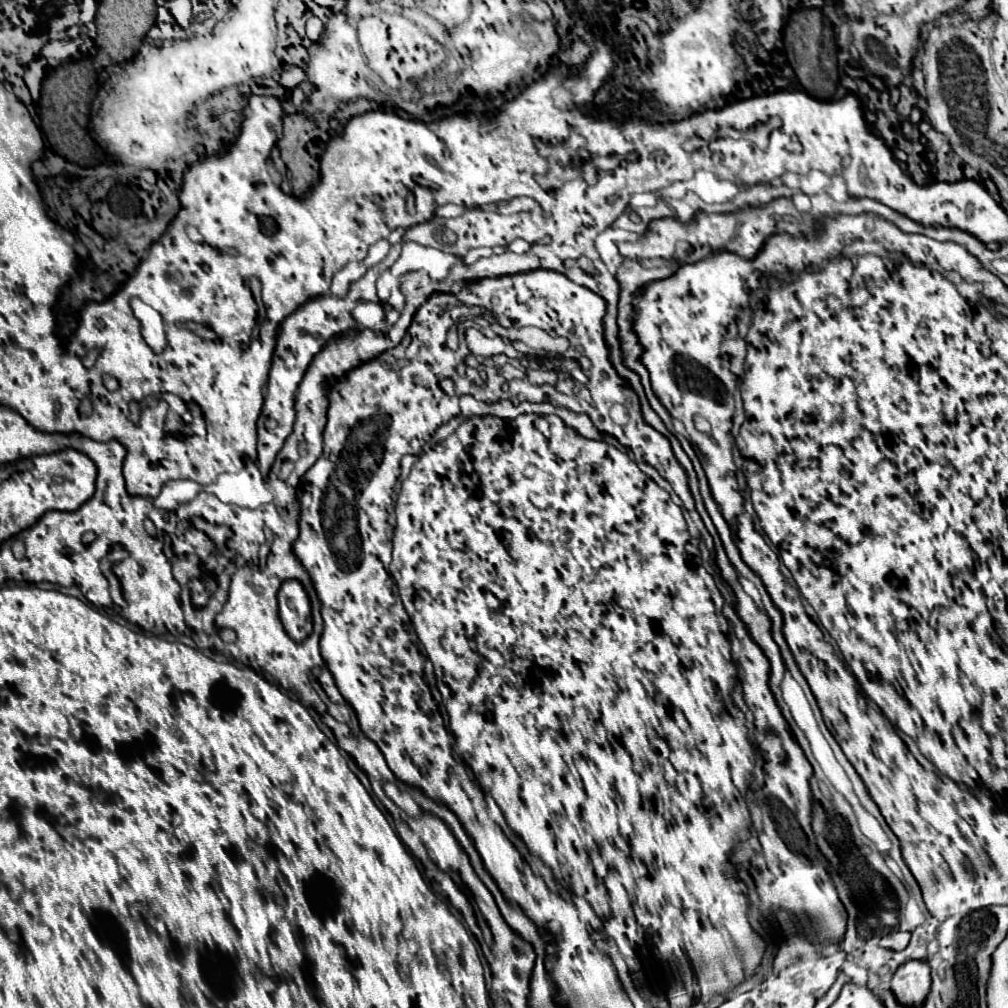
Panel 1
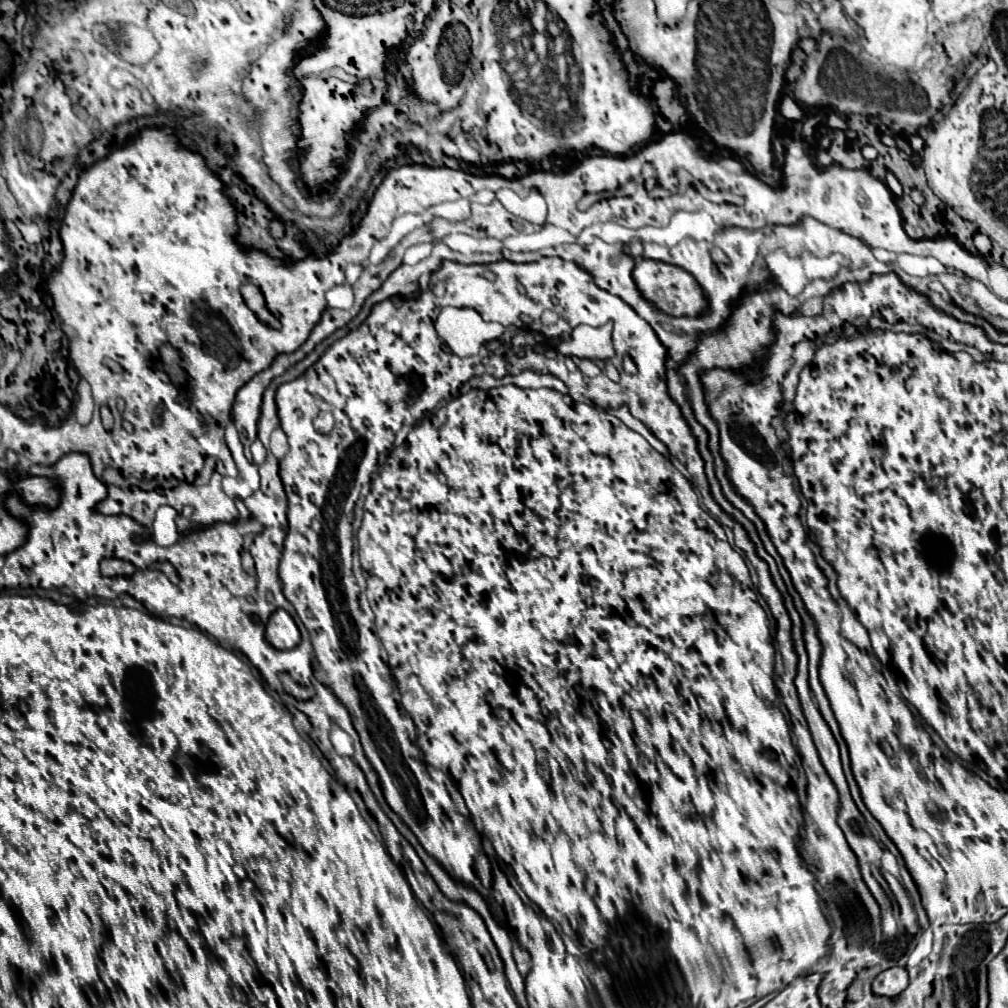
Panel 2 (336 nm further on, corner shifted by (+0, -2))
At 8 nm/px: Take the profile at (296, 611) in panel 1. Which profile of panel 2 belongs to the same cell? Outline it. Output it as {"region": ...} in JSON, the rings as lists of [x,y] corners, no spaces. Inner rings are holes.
{"region":[[[279,608],[269,616],[265,624],[265,638],[277,650],[291,650],[299,644],[301,634],[293,618],[283,608]]]}

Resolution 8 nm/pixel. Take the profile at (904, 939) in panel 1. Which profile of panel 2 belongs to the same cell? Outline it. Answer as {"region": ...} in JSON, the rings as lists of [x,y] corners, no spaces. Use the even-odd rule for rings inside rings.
{"region":[[[889,968],[873,980],[873,994],[895,998],[909,986],[909,976],[905,968]]]}

